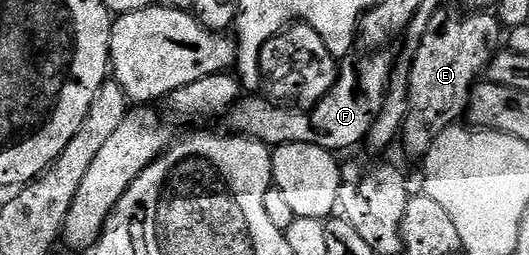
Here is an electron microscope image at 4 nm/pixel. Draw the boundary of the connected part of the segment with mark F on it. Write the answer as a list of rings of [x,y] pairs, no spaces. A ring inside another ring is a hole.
[[[382,50],[373,54],[362,54],[366,56],[351,55],[343,59],[338,66],[338,77],[328,95],[315,104],[309,110],[295,110],[290,106],[279,106],[277,103],[269,104],[266,100],[246,100],[239,99],[238,103],[230,109],[228,121],[235,133],[239,136],[249,136],[252,140],[259,140],[267,146],[277,146],[279,144],[311,144],[321,148],[339,150],[338,148],[350,148],[353,144],[358,144],[367,139],[370,128],[374,125],[374,120],[378,117],[378,111],[382,109],[382,104],[386,101],[386,91],[390,88],[390,69],[392,67],[391,57],[386,57],[387,53]]]

